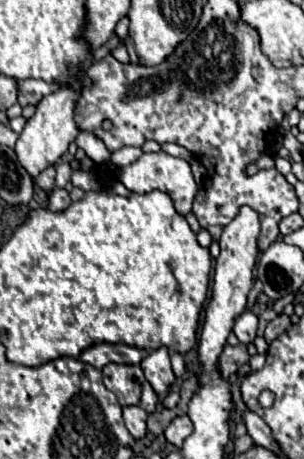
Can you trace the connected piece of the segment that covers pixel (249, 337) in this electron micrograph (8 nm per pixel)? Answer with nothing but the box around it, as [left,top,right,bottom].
[234,311,258,343]

